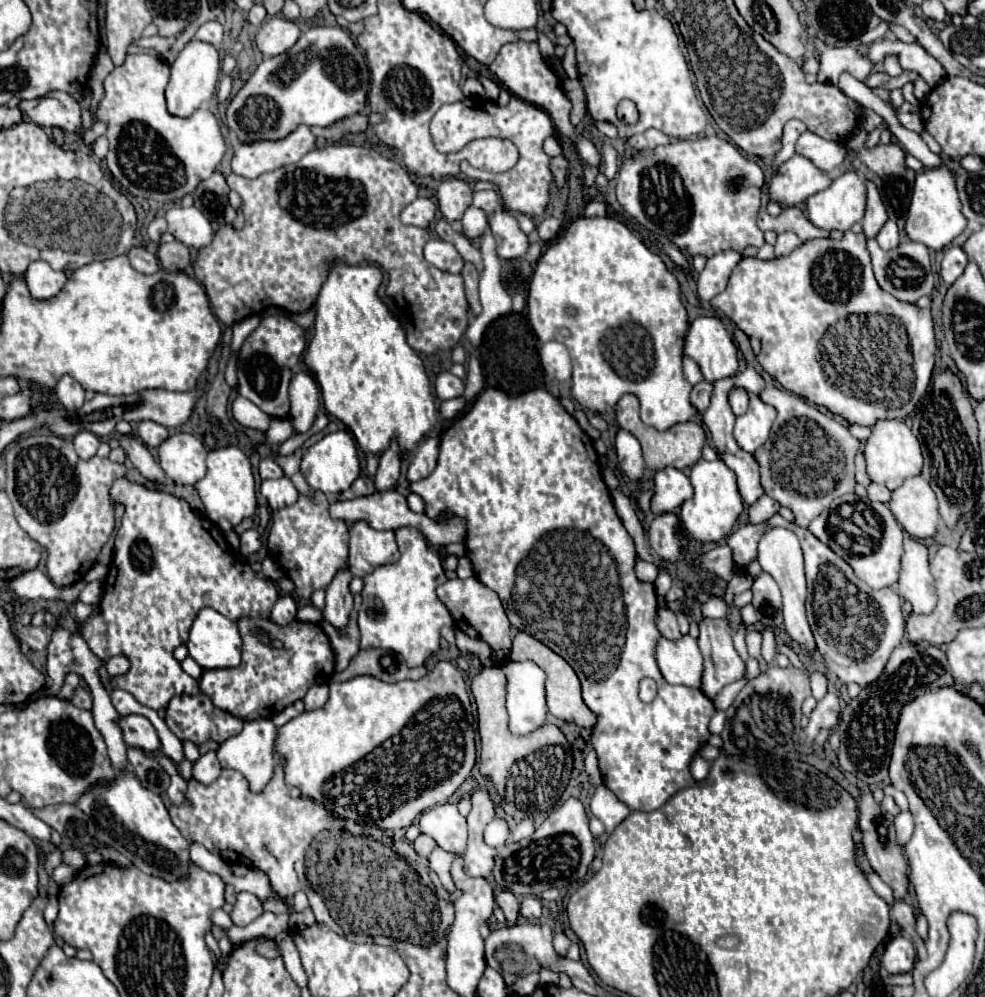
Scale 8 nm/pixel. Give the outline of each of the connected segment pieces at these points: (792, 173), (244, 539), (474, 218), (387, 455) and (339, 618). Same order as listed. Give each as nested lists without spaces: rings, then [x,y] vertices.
[[[794,154],[778,166],[768,184],[768,194],[784,208],[800,206],[808,196],[828,188],[832,180],[820,172],[808,158]]]
[[[254,528],[240,534],[240,550],[242,550],[242,554],[254,554],[254,552],[260,550],[260,546],[262,546],[262,538]]]
[[[468,206],[466,212],[464,212],[464,216],[462,216],[464,236],[468,236],[470,240],[478,238],[480,234],[484,234],[486,228],[488,228],[488,218],[486,218],[484,210],[480,210],[476,206]]]
[[[392,444],[382,456],[380,456],[380,466],[374,478],[376,492],[386,492],[394,488],[396,480],[400,476],[400,456],[398,456],[398,446]]]
[[[348,568],[338,570],[334,580],[326,588],[326,606],[324,618],[336,628],[344,628],[348,622],[348,614],[352,610],[352,592],[350,592],[352,574]]]

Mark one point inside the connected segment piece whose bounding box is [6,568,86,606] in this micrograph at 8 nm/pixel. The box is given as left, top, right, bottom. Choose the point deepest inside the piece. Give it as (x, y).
(34, 584)

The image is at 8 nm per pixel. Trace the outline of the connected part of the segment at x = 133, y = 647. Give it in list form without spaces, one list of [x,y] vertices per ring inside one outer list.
[[[124,476],[114,480],[110,488],[110,498],[114,504],[124,506],[124,516],[116,532],[114,560],[104,580],[100,614],[88,618],[82,624],[82,636],[98,658],[108,660],[116,654],[126,654],[132,666],[124,676],[112,678],[112,686],[128,690],[144,706],[160,710],[166,708],[174,696],[182,694],[194,696],[200,692],[198,680],[188,676],[182,670],[180,662],[172,656],[176,646],[186,644],[188,630],[198,610],[210,606],[220,614],[228,616],[230,620],[238,620],[242,616],[268,618],[270,608],[276,602],[278,590],[272,580],[260,578],[256,572],[252,572],[252,568],[246,562],[238,560],[234,550],[222,538],[220,530],[216,532],[214,526],[206,518],[196,514],[186,500],[176,498],[162,490],[130,482]]]

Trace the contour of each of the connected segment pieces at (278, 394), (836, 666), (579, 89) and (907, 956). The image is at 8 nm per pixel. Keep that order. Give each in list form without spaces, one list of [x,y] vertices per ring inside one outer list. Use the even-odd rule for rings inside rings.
[[[282,314],[264,316],[258,328],[244,340],[238,356],[238,384],[242,396],[252,400],[262,412],[266,412],[272,418],[288,418],[290,414],[288,384],[292,372],[300,362],[304,348],[306,348],[304,330],[296,322]]]
[[[778,514],[770,518],[766,526],[788,528],[800,540],[808,580],[808,622],[816,650],[824,656],[828,670],[834,672],[842,682],[854,682],[860,688],[874,684],[882,676],[890,652],[900,644],[904,636],[902,626],[906,626],[906,622],[902,622],[900,596],[892,588],[882,588],[876,592],[868,588],[868,584],[864,584],[854,574],[852,566],[824,542],[820,542],[810,530],[800,528]]]
[[[566,78],[563,81],[563,89],[568,96],[568,100],[572,102],[572,112],[570,112],[570,122],[578,124],[584,114],[586,114],[586,97],[582,84],[579,79]]]
[[[896,936],[886,946],[886,952],[882,956],[882,966],[888,974],[902,974],[914,968],[914,960],[916,960],[914,944],[904,936]]]

